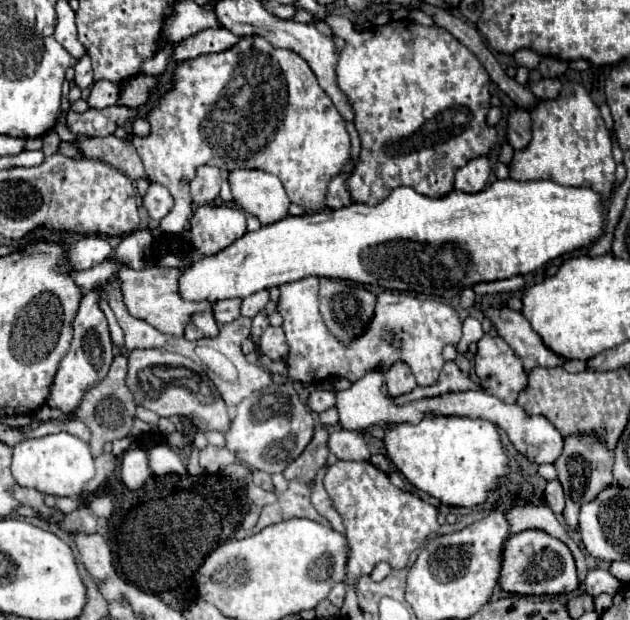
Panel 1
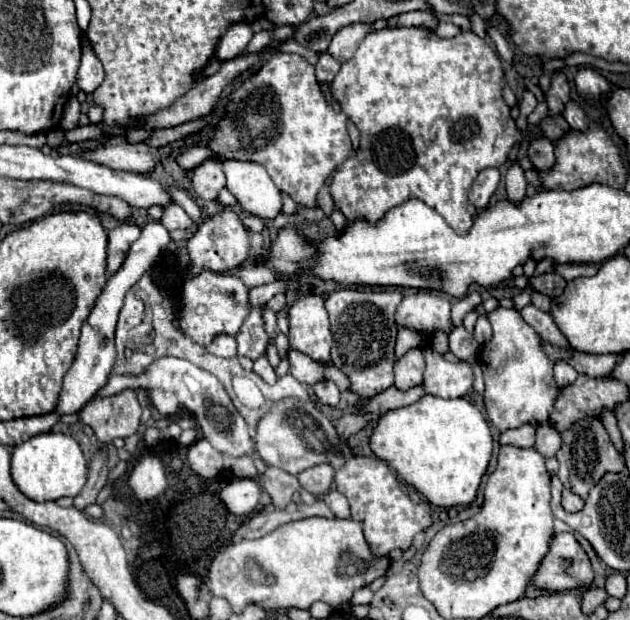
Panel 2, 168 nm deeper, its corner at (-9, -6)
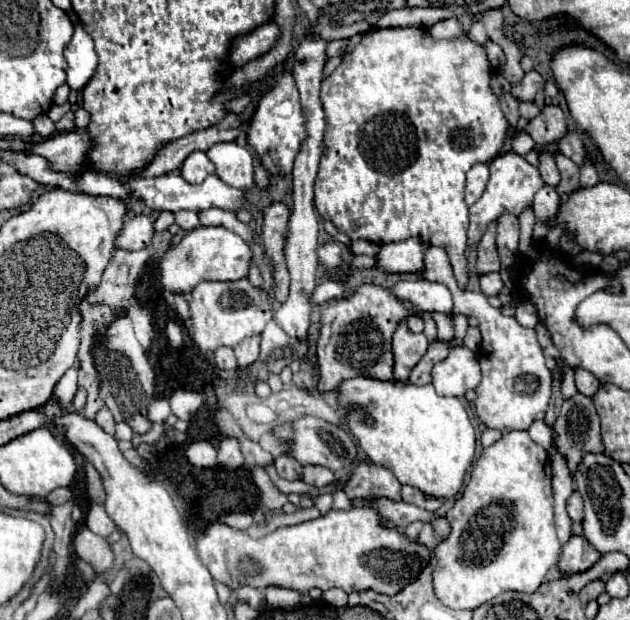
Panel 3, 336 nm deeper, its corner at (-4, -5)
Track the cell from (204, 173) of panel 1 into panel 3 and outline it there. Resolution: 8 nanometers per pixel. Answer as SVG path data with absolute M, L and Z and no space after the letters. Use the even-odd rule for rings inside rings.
M204 151L190 153L182 165L182 177L188 183L202 183L212 173L216 173L216 167L210 163Z

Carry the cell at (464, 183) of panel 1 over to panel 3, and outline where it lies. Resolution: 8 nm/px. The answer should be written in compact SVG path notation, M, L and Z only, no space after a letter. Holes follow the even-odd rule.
M478 163L468 171L468 175L466 175L466 203L468 205L474 205L482 197L484 189L488 185L488 179L490 179L488 165Z

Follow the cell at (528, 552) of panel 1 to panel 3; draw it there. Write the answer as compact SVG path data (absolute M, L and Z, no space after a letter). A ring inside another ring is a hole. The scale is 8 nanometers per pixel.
M572 535L568 543L562 545L562 553L556 565L564 575L576 575L588 571L598 559L598 551L594 551L594 547L584 537Z

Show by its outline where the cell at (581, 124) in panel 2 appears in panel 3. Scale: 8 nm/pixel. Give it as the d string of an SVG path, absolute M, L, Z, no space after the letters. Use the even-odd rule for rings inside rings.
M590 157L584 159L582 163L582 169L580 169L580 185L582 187L592 187L598 183L598 173L596 173L596 167L592 163Z

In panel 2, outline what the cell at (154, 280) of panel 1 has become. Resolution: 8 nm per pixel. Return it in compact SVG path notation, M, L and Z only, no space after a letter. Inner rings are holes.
M201 272L183 284L183 312L179 328L201 346L209 346L217 334L237 336L243 320L249 316L249 288L237 276L221 276L217 272Z

